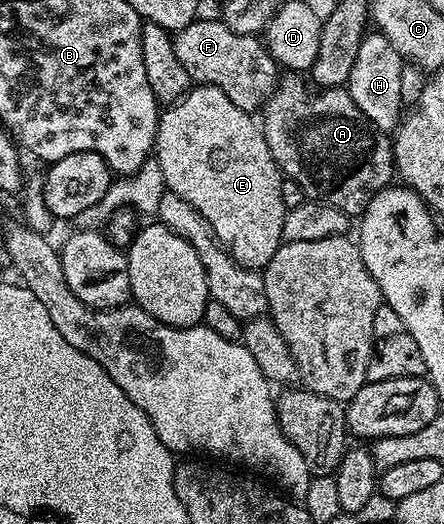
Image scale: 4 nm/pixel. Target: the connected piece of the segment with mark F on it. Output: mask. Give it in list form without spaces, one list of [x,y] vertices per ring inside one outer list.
[[[197,18],[190,26],[172,36],[174,54],[178,54],[178,62],[186,69],[186,74],[196,84],[212,84],[234,106],[238,106],[249,114],[263,109],[278,83],[278,65],[268,53],[263,43],[259,44],[256,36],[243,36],[230,26],[224,24],[223,19],[203,20]]]

